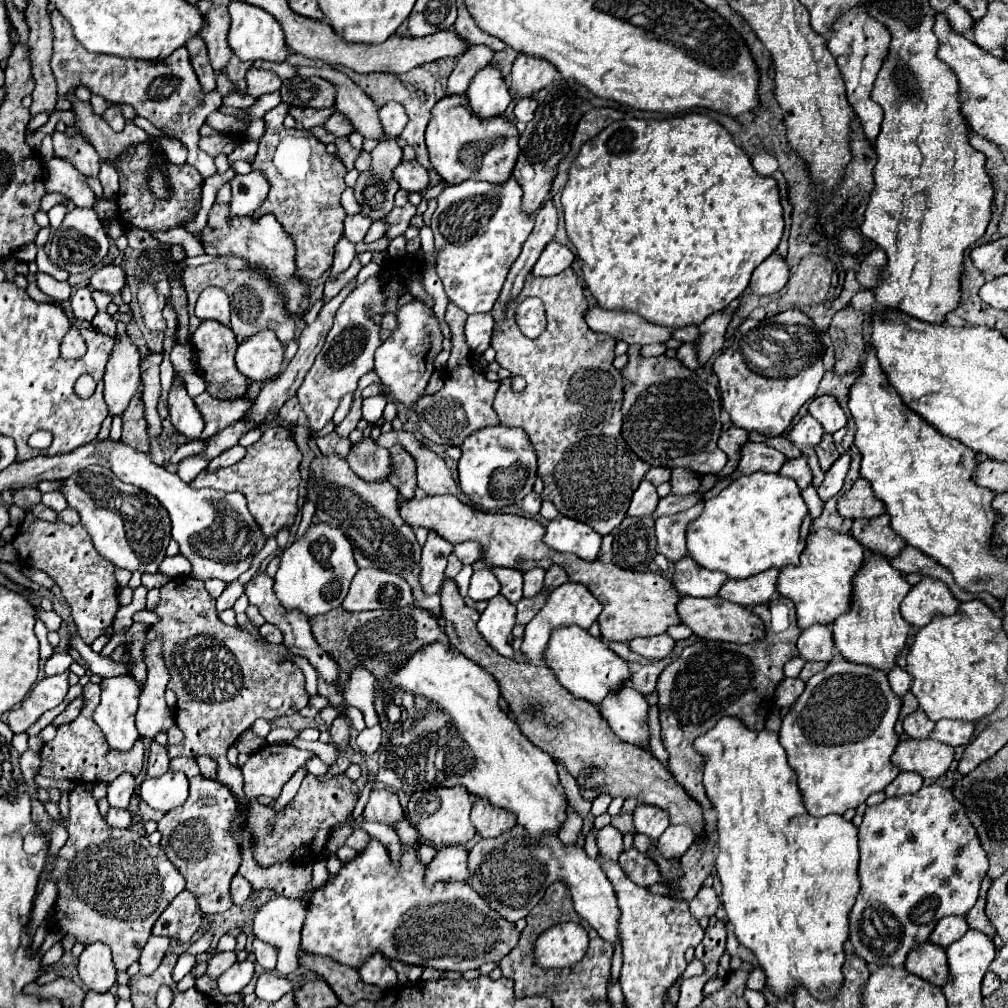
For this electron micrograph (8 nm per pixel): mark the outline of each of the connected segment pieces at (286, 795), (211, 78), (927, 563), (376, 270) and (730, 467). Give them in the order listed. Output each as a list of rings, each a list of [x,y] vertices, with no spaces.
[[[300,768],[300,770],[286,782],[286,786],[282,788],[282,796],[274,800],[274,804],[276,804],[274,808],[276,808],[276,810],[280,810],[284,804],[288,804],[288,800],[292,800],[292,796],[296,796],[296,792],[298,792],[300,782],[304,780],[304,776],[306,776],[306,768]]]
[[[196,36],[196,38],[188,40],[186,48],[188,48],[188,52],[190,52],[190,62],[192,62],[192,66],[194,66],[194,72],[196,72],[198,80],[200,80],[204,92],[216,90],[216,74],[214,74],[214,70],[212,70],[212,66],[210,66],[208,50],[206,50],[204,40],[202,40],[200,36]]]
[[[910,544],[896,556],[890,560],[890,564],[900,570],[900,572],[918,572],[922,576],[932,576],[932,578],[940,578],[944,584],[948,584],[948,588],[952,590],[952,594],[960,600],[960,602],[966,602],[966,600],[972,600],[976,598],[976,594],[968,594],[964,592],[962,588],[956,586],[952,574],[948,568],[940,566],[938,562],[930,560],[926,554],[922,554],[920,550],[914,550]]]
[[[370,262],[368,266],[364,266],[360,272],[358,272],[358,276],[356,276],[356,288],[358,286],[362,286],[366,280],[370,280],[370,278],[374,278],[374,276],[378,276],[380,274],[380,266],[378,264],[374,264],[374,262]]]
[[[734,424],[726,432],[722,432],[722,436],[718,440],[718,446],[724,448],[724,452],[728,454],[728,464],[724,466],[724,470],[718,476],[724,478],[724,476],[734,472],[736,462],[738,462],[738,450],[746,440],[748,440],[748,432],[744,432],[744,428],[736,428]]]

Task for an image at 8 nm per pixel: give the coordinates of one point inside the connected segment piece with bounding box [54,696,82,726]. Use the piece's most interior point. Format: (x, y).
(72, 710)

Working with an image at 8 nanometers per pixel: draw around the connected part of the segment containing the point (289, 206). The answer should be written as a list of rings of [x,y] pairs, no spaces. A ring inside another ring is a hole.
[[[281,102],[274,110],[270,110],[264,116],[266,132],[258,144],[258,152],[252,160],[252,170],[264,174],[270,180],[270,192],[264,200],[264,204],[252,214],[254,218],[260,218],[264,214],[274,214],[278,222],[284,226],[284,230],[294,238],[296,244],[296,276],[300,280],[318,280],[330,266],[334,256],[334,246],[342,236],[342,222],[346,218],[346,212],[340,204],[340,194],[344,192],[344,176],[346,168],[338,154],[328,154],[326,144],[320,144],[320,140],[310,140],[312,156],[308,170],[278,170],[274,164],[274,152],[284,136],[292,136],[292,130],[284,128],[284,118],[288,115],[289,106]]]

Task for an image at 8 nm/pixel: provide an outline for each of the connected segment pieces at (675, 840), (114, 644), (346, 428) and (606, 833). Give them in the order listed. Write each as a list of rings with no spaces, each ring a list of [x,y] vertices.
[[[670,826],[666,828],[666,832],[658,838],[658,852],[672,860],[672,858],[680,858],[694,842],[694,832],[688,826]]]
[[[121,630],[120,632],[115,633],[110,639],[110,642],[103,648],[100,654],[102,654],[102,656],[110,656],[118,646],[125,644],[126,632],[127,630]]]
[[[362,398],[354,400],[354,402],[352,402],[352,408],[350,408],[350,414],[344,418],[344,422],[342,422],[340,426],[336,426],[336,434],[338,434],[340,438],[348,438],[348,434],[356,428],[358,420],[362,418],[362,414],[360,414],[360,402],[362,402]]]
[[[604,826],[598,832],[596,844],[598,844],[600,854],[604,854],[608,860],[618,860],[622,852],[622,832],[614,826]]]

